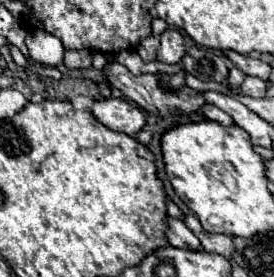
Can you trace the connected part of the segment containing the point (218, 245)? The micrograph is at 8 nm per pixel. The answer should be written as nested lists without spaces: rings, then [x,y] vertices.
[[[187,214],[185,216],[185,224],[195,232],[195,236],[201,240],[205,252],[213,252],[213,254],[221,254],[225,256],[227,260],[233,258],[235,254],[235,248],[233,248],[233,238],[227,236],[227,234],[211,234],[211,232],[205,232],[199,218],[193,216],[193,214]]]

